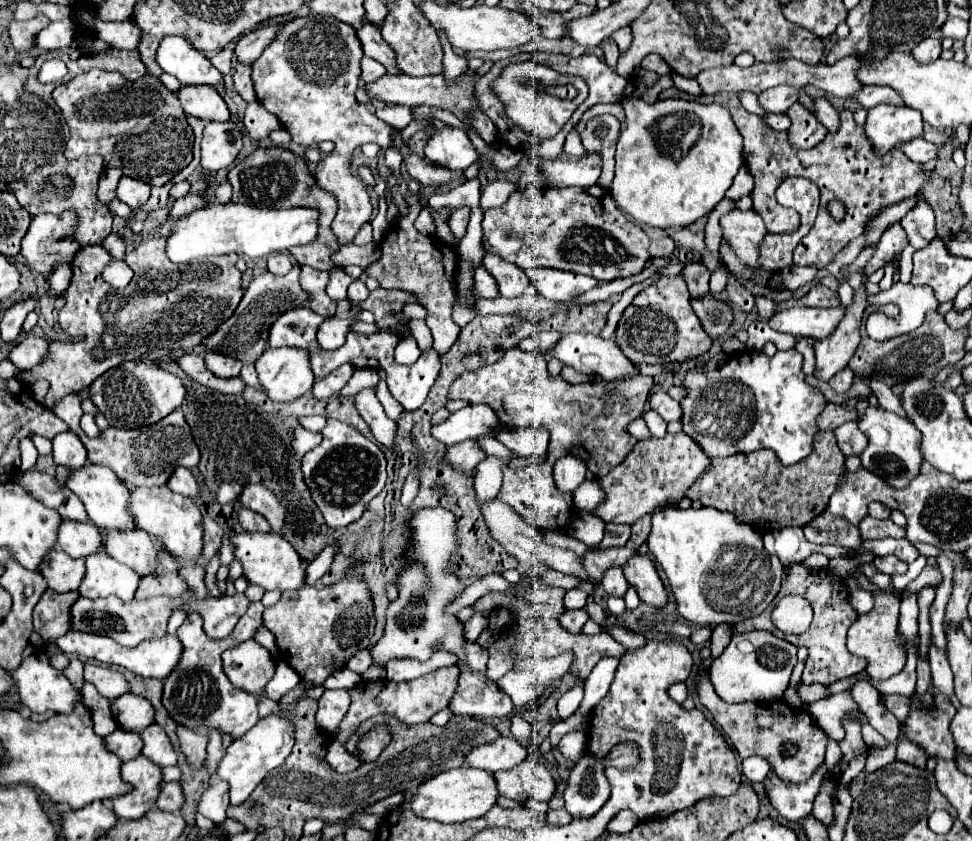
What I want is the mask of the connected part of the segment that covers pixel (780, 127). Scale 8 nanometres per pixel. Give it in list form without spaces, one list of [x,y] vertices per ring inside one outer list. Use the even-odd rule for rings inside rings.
[[[764,115],[762,119],[774,131],[786,131],[790,127],[790,119],[786,115]]]

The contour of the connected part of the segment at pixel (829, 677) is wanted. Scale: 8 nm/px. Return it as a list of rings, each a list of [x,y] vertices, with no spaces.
[[[796,563],[796,565],[790,565],[790,573],[784,577],[782,589],[776,595],[776,599],[784,597],[784,595],[802,595],[814,607],[814,619],[812,619],[812,625],[810,625],[808,631],[800,633],[800,635],[780,633],[782,639],[792,641],[794,645],[806,645],[808,651],[810,651],[810,655],[806,659],[804,673],[802,673],[802,681],[830,685],[830,683],[834,683],[838,679],[846,679],[846,677],[866,669],[868,661],[862,659],[862,657],[852,655],[846,649],[846,631],[856,621],[858,613],[850,607],[848,589],[840,579],[832,577],[828,573],[828,569],[808,569],[804,565]]]

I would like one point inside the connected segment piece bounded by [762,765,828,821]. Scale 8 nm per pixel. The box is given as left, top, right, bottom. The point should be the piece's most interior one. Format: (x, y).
(793, 802)

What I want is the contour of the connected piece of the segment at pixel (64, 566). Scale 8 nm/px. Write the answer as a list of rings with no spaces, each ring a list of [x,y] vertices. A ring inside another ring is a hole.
[[[54,549],[48,553],[44,565],[40,567],[40,573],[44,575],[46,583],[50,589],[56,593],[68,593],[68,591],[78,591],[80,583],[84,581],[86,569],[84,569],[84,559],[72,559],[60,549]]]

